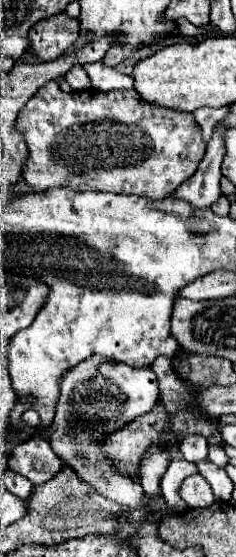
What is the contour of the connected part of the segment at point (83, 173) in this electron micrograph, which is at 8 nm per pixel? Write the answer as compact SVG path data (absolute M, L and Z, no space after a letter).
M48 81L18 113L16 129L24 135L28 145L28 161L24 167L24 181L38 193L54 187L70 187L74 191L108 191L122 195L140 195L148 199L168 197L180 183L190 179L198 169L206 145L202 141L198 123L192 113L178 113L176 109L158 109L138 101L130 91L60 91L56 81Z

